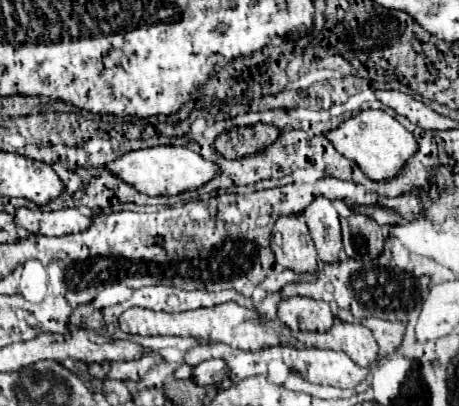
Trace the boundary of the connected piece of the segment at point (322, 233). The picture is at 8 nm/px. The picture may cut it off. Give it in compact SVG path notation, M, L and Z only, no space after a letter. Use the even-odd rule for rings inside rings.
M318 196L306 210L304 218L310 230L310 236L316 244L318 256L322 262L336 262L342 254L342 234L338 212L332 202L324 196Z

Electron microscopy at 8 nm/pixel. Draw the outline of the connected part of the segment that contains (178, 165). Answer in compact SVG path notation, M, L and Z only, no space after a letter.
M156 146L146 150L128 152L122 158L108 164L110 172L132 184L138 192L148 196L176 196L182 192L198 190L220 174L220 166L212 160L204 160L200 154L182 146Z

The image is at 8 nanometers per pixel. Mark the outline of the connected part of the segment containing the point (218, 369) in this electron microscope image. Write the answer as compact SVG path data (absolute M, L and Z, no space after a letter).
M206 360L202 364L198 364L194 370L192 370L192 380L198 384L198 386L212 386L212 384L220 384L224 378L228 378L228 368L226 368L226 362L224 360Z

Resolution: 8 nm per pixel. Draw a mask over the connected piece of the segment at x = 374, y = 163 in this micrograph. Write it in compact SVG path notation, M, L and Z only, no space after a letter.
M364 110L326 136L342 156L352 160L374 182L386 182L398 176L404 164L418 152L416 138L384 110Z

